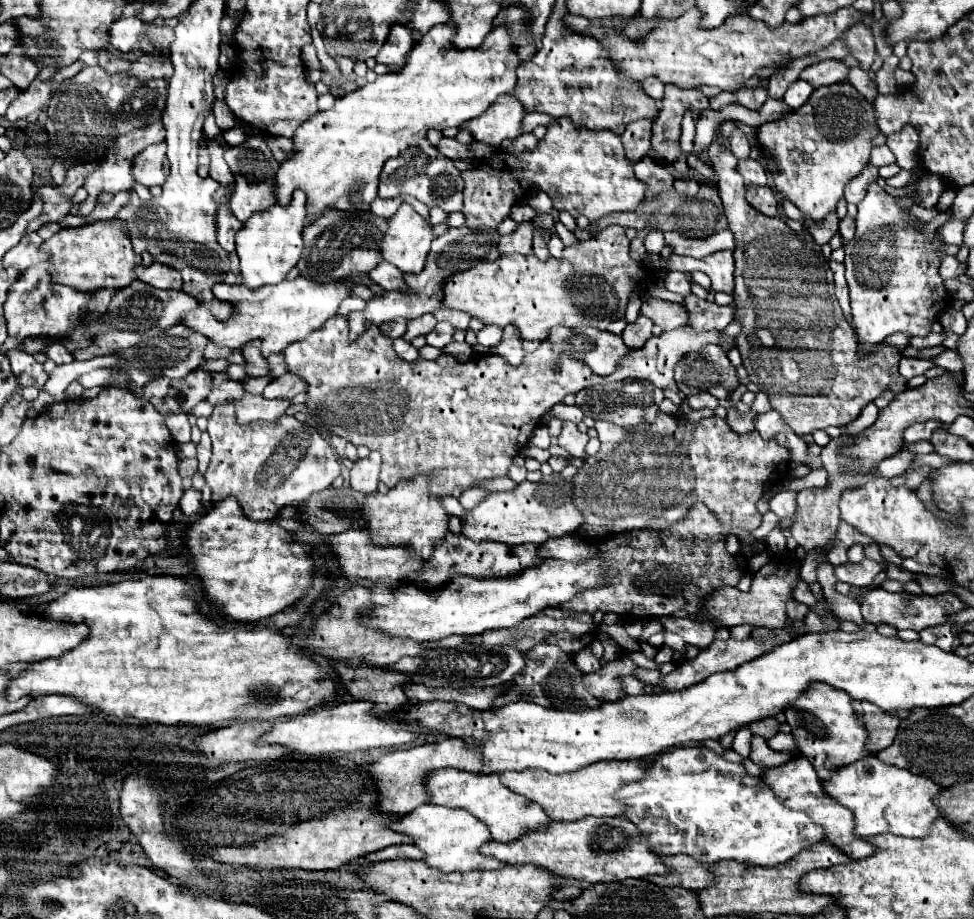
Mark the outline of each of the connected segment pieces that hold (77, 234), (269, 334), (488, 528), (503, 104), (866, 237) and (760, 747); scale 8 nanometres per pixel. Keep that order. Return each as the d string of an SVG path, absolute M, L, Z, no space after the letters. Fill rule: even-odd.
M100 220L96 224L64 228L52 238L42 242L42 250L50 254L50 276L52 282L72 286L74 290L94 292L100 288L124 288L134 280L136 266L152 264L148 252L136 254L130 238L126 236L126 222L122 220Z
M298 276L296 280L282 280L274 286L262 286L258 290L248 290L246 286L230 286L230 284L216 284L212 288L214 296L222 302L228 302L232 306L232 314L226 320L216 320L206 308L198 306L196 310L184 314L182 324L186 324L192 330L198 330L206 338L210 338L218 346L226 348L242 348L244 344L252 340L262 340L260 352L262 356L278 354L288 344L302 340L306 334L318 330L328 318L332 318L338 310L340 300L348 298L350 290L356 284L350 280L330 282L330 284L316 284L304 276Z
M528 480L518 484L512 492L490 492L480 504L464 512L462 534L474 542L504 542L510 546L534 542L544 544L548 538L574 534L582 524L582 514L578 508L568 500L562 504L554 504L553 494L547 494L547 489L540 484ZM534 486L537 486L534 489ZM539 490L540 492L534 492Z
M502 94L502 98L496 98L494 106L486 110L486 114L464 122L462 126L458 126L458 130L470 132L476 142L484 142L488 146L498 148L502 140L518 138L522 134L520 126L524 114L524 106L512 94Z
M876 182L868 188L866 198L858 204L856 216L856 234L844 246L846 258L846 282L850 290L852 306L852 326L858 342L862 344L880 344L886 336L894 332L910 332L912 336L928 336L930 324L938 318L938 312L946 308L950 294L944 290L938 266L944 254L938 250L944 246L938 236L934 242L928 242L920 232L914 230L914 218L908 216L908 208L900 208L894 196L888 196Z
M752 736L752 752L750 752L750 760L758 766L780 766L788 760L796 757L796 752L776 752L768 746L768 742L764 738Z

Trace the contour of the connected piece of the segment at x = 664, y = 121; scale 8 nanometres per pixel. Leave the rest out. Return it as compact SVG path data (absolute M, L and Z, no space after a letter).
M668 84L662 98L662 110L652 126L652 154L650 158L658 162L676 162L682 154L680 148L680 124L686 106L708 108L708 98L700 92L682 92L680 88Z

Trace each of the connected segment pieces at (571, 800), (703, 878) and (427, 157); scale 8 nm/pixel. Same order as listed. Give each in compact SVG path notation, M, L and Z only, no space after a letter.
M596 762L570 774L550 774L546 770L502 772L500 780L510 790L522 794L546 810L550 820L578 820L586 816L620 816L624 806L614 800L614 792L628 782L638 782L646 776L646 766L634 762Z
M686 854L664 856L662 864L670 866L672 872L664 876L648 876L648 882L656 882L658 886L682 886L688 890L702 890L714 880L710 866L704 866Z
M408 148L404 154L390 158L384 164L384 170L380 174L380 198L396 198L402 194L414 196L420 202L424 202L428 208L438 206L444 212L458 212L462 210L462 188L464 182L460 178L458 168L452 164L450 158L444 154L426 154L420 148Z

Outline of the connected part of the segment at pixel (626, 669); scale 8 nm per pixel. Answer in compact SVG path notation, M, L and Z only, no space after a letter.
M622 656L610 664L604 664L598 672L586 674L584 686L594 698L598 698L602 702L620 700L624 696L624 690L622 690L618 676L628 676L628 674L632 674L632 670L636 670L636 668L630 662L630 658Z

